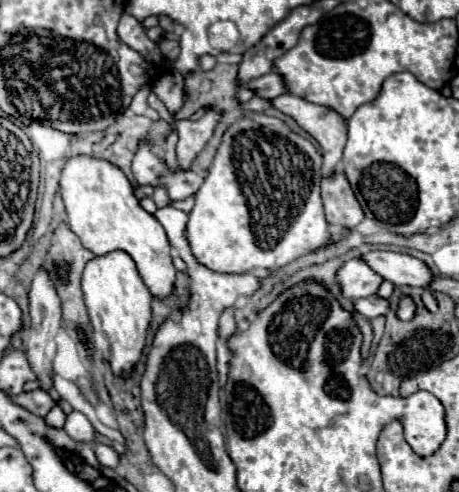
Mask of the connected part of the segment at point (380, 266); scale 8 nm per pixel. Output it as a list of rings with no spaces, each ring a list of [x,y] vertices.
[[[368,252],[362,256],[384,280],[406,286],[422,286],[428,288],[432,284],[434,274],[426,266],[426,262],[398,252]]]

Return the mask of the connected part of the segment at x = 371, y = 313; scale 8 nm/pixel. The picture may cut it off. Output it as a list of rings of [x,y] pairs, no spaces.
[[[368,296],[368,298],[360,298],[360,300],[356,300],[354,302],[354,306],[356,306],[356,310],[360,312],[360,314],[364,314],[366,318],[376,318],[376,316],[382,316],[382,314],[386,314],[388,310],[390,310],[390,302],[386,300],[386,298],[380,298],[380,296]]]

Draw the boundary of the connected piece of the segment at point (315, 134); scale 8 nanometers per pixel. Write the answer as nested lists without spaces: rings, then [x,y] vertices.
[[[294,94],[278,96],[272,100],[272,104],[280,112],[292,116],[300,124],[300,128],[304,128],[320,144],[320,150],[324,156],[322,174],[330,176],[342,158],[348,120],[326,106],[312,104]]]

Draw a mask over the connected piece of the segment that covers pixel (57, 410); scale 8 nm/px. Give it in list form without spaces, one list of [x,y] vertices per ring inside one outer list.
[[[58,405],[53,407],[45,416],[45,421],[47,425],[55,428],[63,428],[65,420],[66,415]]]

